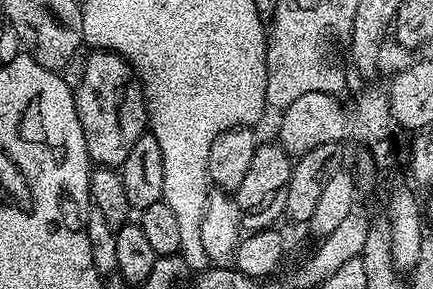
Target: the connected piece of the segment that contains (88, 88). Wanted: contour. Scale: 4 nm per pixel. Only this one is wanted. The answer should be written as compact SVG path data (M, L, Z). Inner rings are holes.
M98 50L89 55L84 58L82 84L78 84L74 92L78 120L82 124L82 136L86 140L86 152L96 166L119 168L123 166L126 156L130 156L130 148L138 144L148 126L148 104L144 101L144 88L132 65L121 54L114 54L111 50Z

